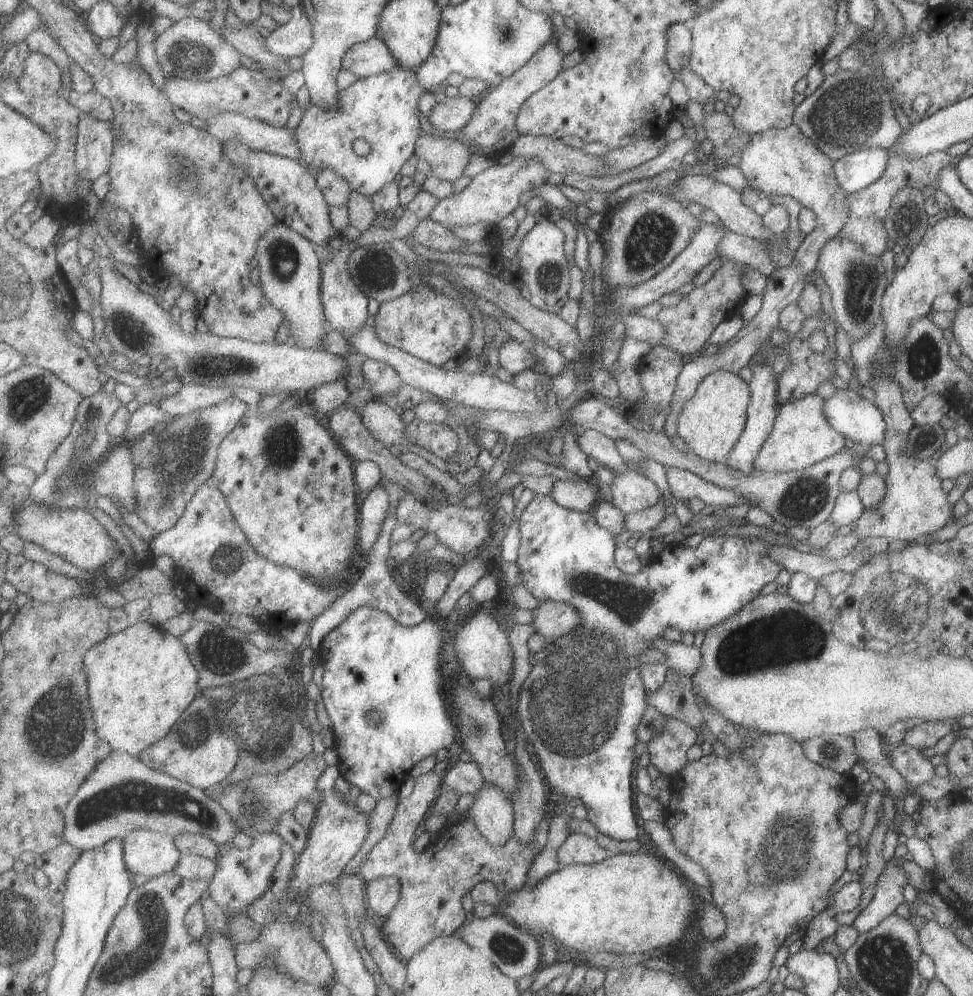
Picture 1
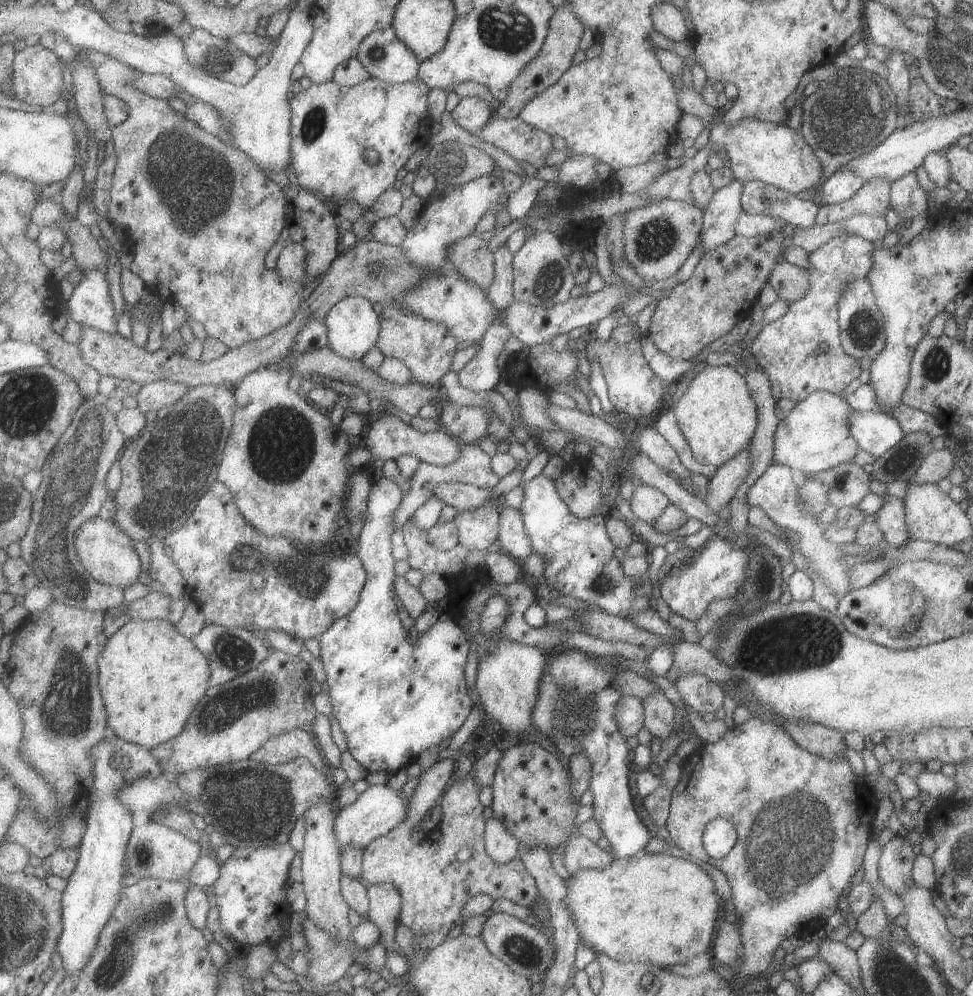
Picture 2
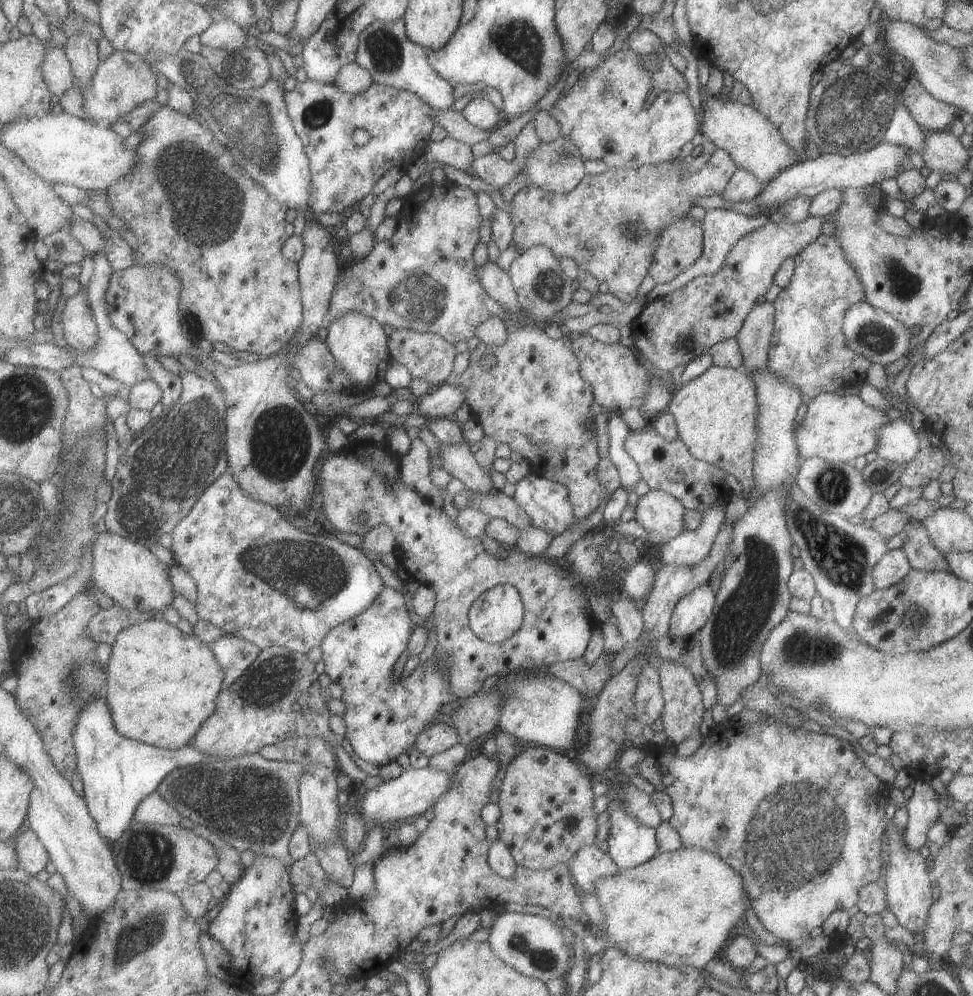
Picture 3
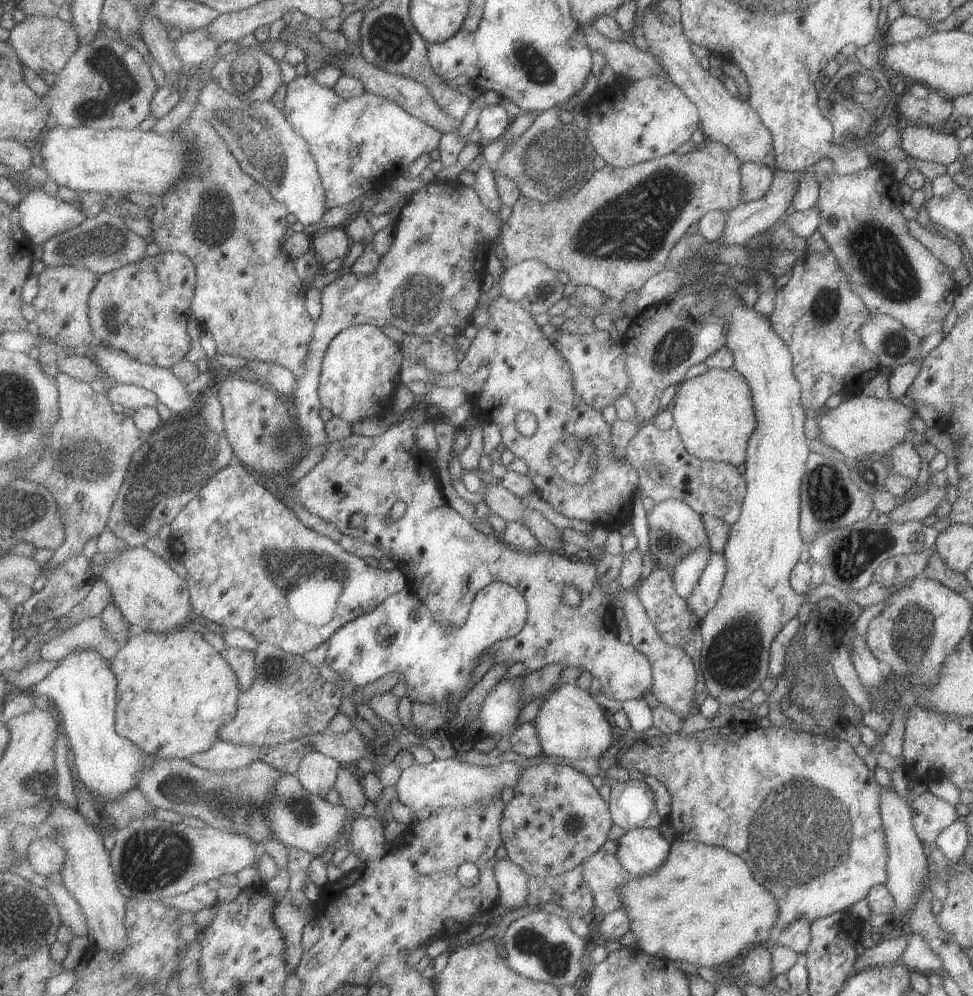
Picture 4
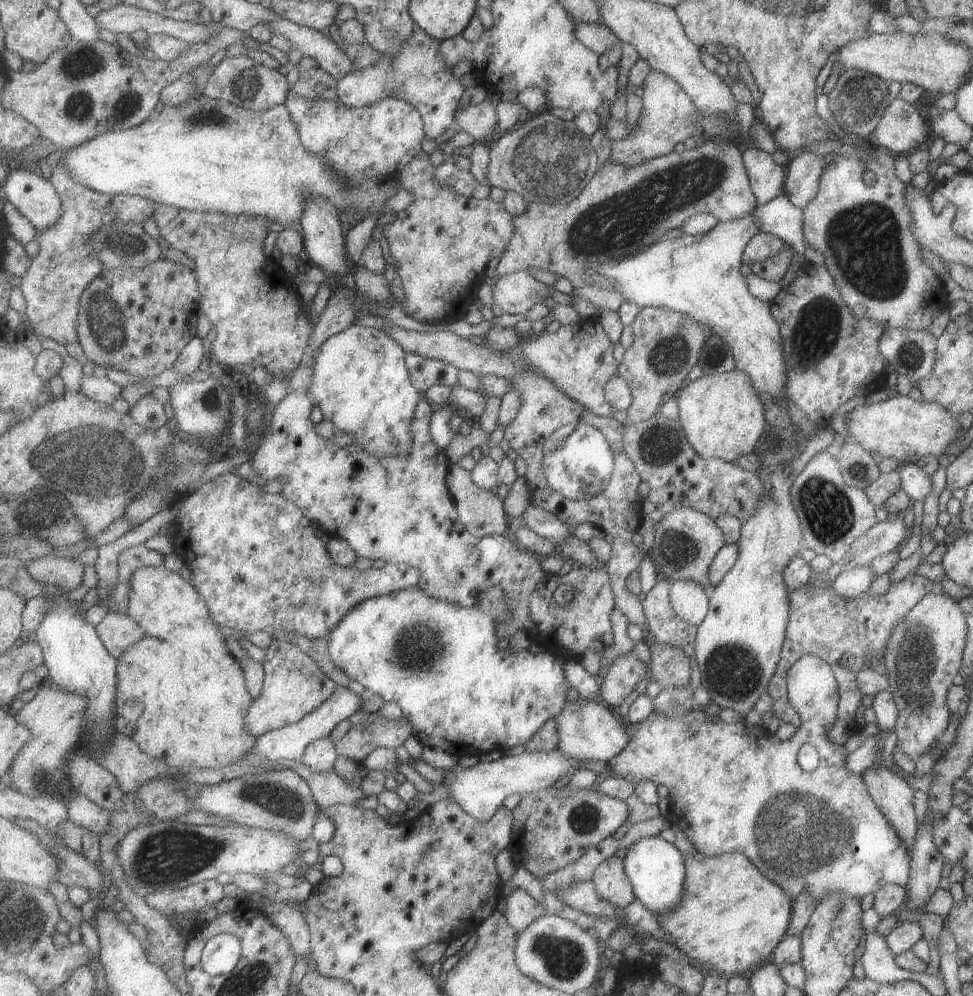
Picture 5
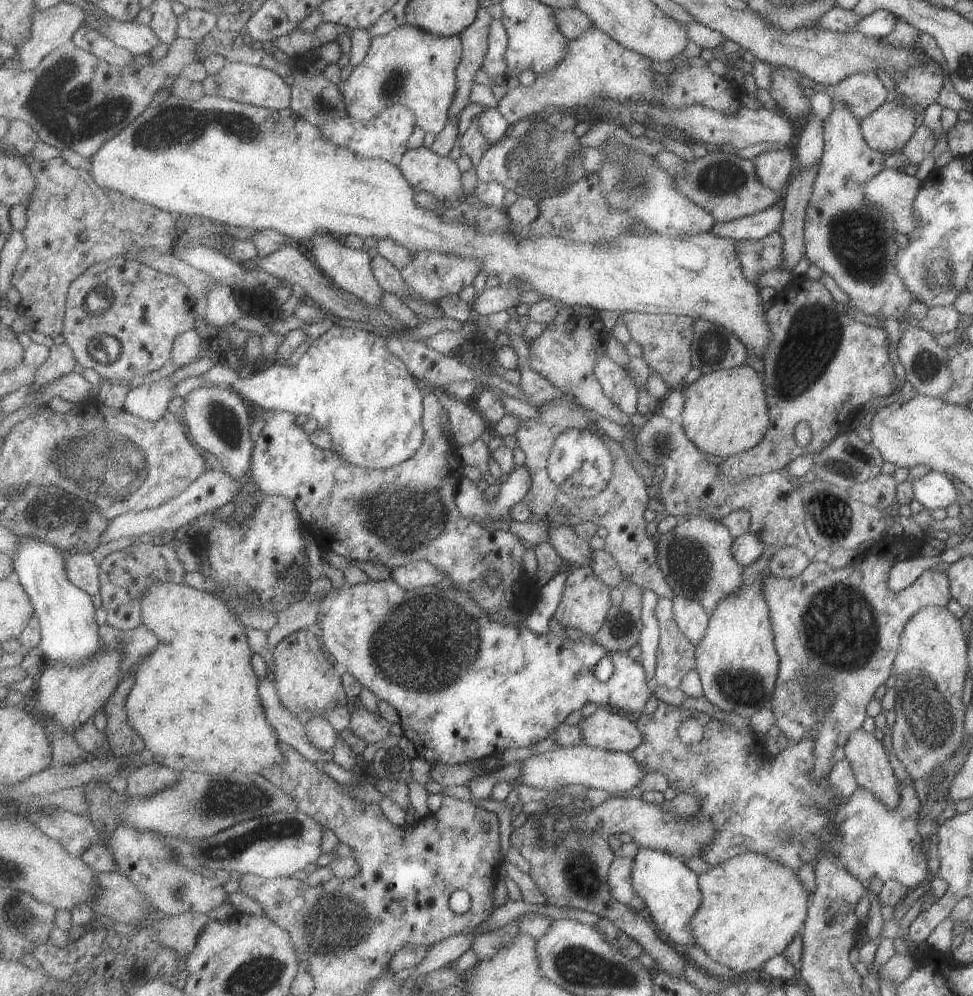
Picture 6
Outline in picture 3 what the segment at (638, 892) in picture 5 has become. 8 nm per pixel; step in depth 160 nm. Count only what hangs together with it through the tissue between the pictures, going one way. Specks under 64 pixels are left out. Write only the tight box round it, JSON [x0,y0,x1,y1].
[605,792,657,869]

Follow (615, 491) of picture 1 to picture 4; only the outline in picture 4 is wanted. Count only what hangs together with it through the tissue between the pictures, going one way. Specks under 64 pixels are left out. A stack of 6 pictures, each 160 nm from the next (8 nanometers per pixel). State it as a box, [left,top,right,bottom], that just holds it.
[646,498,710,569]

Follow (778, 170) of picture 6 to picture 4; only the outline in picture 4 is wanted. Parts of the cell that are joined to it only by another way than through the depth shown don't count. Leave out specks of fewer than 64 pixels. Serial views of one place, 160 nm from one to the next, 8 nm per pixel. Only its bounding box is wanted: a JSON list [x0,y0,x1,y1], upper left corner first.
[739,162,773,203]

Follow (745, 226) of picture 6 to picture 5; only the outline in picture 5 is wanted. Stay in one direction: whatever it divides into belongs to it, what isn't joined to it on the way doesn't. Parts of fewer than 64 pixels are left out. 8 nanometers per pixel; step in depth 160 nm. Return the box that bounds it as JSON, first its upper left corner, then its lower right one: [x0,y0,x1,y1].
[751,194,804,254]

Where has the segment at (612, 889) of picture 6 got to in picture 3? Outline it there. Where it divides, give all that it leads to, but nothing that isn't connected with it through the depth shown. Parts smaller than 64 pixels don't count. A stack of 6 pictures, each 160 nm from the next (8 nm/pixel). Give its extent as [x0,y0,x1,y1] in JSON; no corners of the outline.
[567,844,620,894]

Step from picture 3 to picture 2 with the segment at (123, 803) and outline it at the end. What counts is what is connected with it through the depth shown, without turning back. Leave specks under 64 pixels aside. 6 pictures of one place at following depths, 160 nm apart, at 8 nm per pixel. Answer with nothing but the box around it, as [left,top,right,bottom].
[57,733,165,978]

